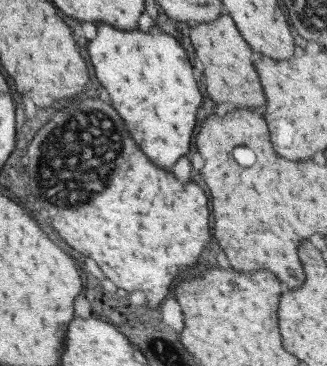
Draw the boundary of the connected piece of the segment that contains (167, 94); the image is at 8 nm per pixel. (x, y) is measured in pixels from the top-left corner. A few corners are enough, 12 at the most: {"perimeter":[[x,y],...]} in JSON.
{"perimeter":[[99,24],[86,46],[131,138],[171,170],[203,96],[167,34]]}

